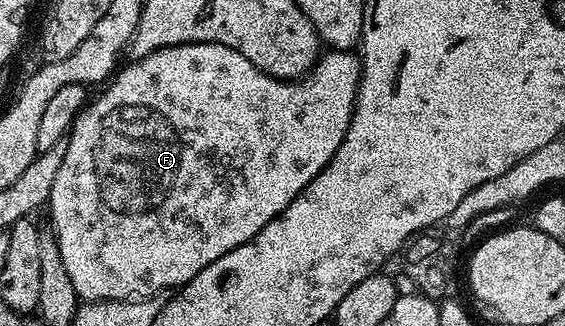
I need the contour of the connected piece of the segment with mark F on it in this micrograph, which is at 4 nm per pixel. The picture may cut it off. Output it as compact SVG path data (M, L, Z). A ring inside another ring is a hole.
M180 44L179 46L171 46L170 48L160 48L151 54L134 59L132 62L129 62L133 64L127 65L125 69L122 67L104 85L103 89L105 89L105 93L94 104L92 101L82 111L81 115L78 116L77 121L74 122L71 131L68 133L70 145L67 149L67 154L63 155L63 164L60 166L59 172L55 177L54 185L51 186L47 203L47 211L49 210L49 216L53 219L51 231L59 242L59 254L63 254L63 267L67 269L67 275L70 276L71 283L75 285L75 294L78 298L85 302L95 300L140 300L147 296L156 296L164 293L166 291L164 288L176 290L182 284L186 284L191 278L195 278L195 274L199 274L199 270L211 266L211 262L215 262L215 258L223 258L223 254L227 254L231 250L243 246L243 242L255 238L255 234L259 234L259 230L263 230L263 226L267 226L267 222L271 222L280 212L287 210L287 206L291 206L291 202L298 194L329 165L331 158L335 154L335 150L339 150L339 146L347 134L347 126L353 117L353 104L357 101L357 84L361 80L361 62L358 53L353 50L329 50L326 53L326 56L324 53L318 59L317 63L313 65L313 69L307 75L295 80L280 80L274 76L269 76L263 70L255 67L251 62L247 62L247 58L243 58L243 54L239 54L227 46L219 46L218 44Z

